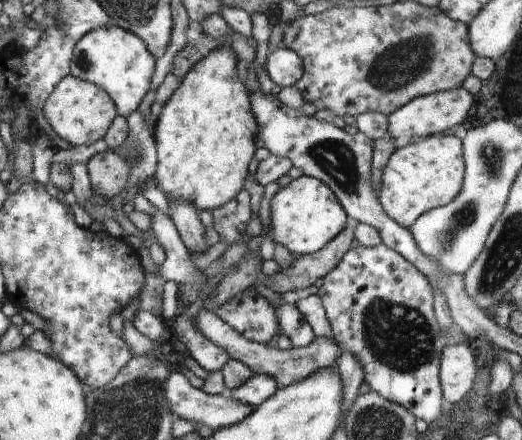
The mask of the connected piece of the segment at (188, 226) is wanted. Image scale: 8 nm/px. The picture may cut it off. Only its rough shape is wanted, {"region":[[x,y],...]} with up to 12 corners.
{"region":[[172,199],[169,215],[190,256],[209,249],[199,210]]}

